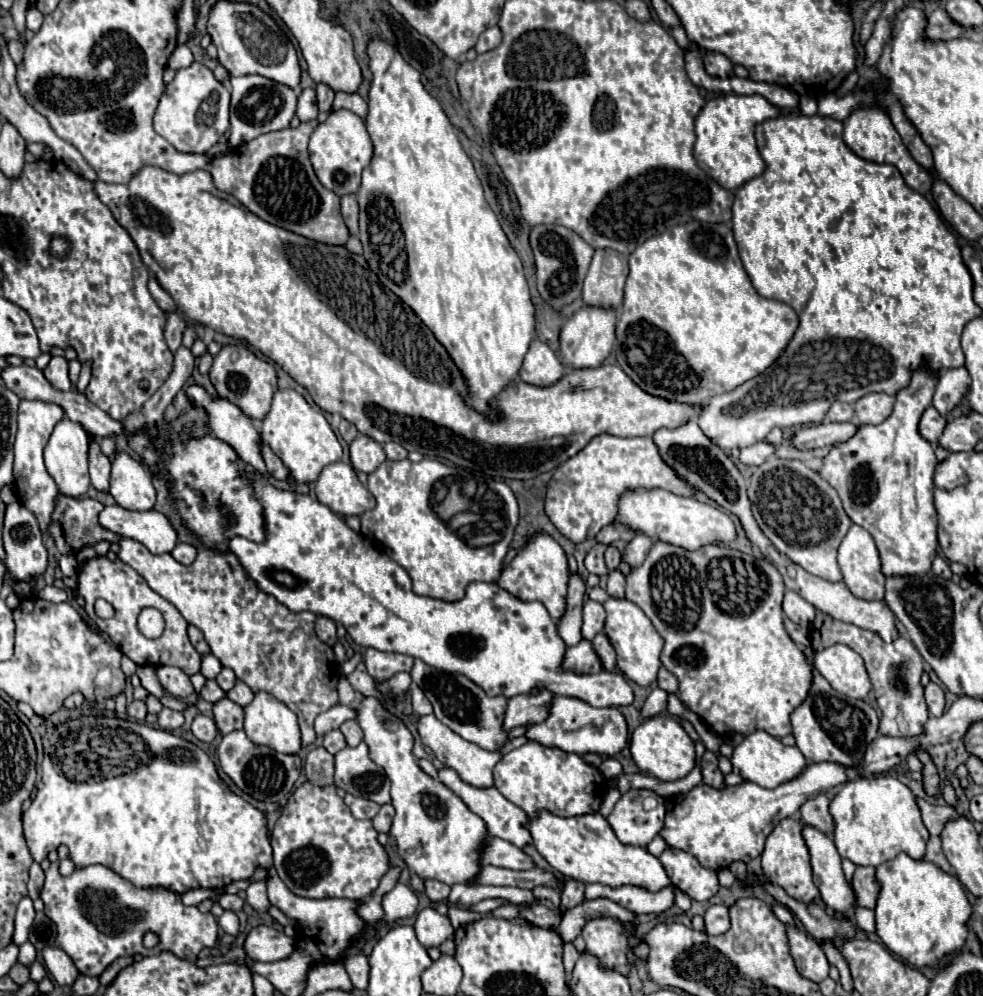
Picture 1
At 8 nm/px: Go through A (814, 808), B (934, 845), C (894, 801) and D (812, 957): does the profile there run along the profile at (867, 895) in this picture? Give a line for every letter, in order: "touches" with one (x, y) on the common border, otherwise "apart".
A: apart
B: apart
C: touches (867, 865)
D: apart

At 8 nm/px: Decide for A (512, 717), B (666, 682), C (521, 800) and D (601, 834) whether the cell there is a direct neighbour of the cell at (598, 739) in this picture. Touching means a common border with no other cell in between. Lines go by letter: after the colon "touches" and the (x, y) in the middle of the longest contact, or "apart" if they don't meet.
A: touches (547, 713)
B: apart
C: touches (555, 747)
D: apart

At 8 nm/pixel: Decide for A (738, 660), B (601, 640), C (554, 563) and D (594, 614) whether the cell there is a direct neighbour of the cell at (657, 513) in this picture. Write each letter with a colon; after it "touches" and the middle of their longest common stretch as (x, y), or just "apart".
A: touches (690, 549)
B: apart
C: apart
D: apart

